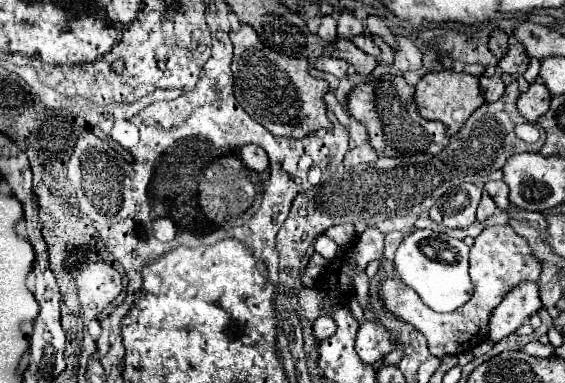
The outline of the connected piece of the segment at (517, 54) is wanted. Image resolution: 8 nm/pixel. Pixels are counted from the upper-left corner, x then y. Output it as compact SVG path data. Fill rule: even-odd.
M514 41L514 43L510 43L510 49L504 55L504 59L498 63L498 67L500 67L500 71L510 73L510 75L522 75L528 67L528 61L530 61L530 57L528 57L524 45Z

